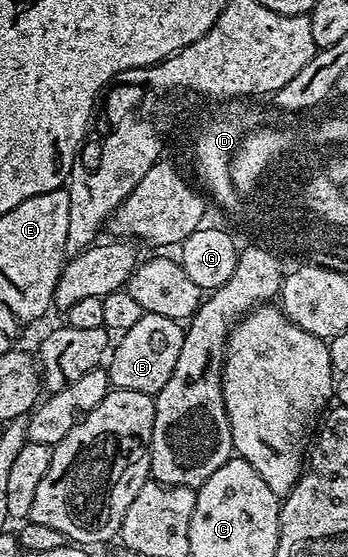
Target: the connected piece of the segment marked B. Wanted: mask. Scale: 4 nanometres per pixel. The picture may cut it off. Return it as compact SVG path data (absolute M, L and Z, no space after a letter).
M143 313L142 319L135 326L120 335L109 355L108 373L111 387L128 392L144 392L151 396L158 394L160 388L168 384L168 376L172 376L176 368L185 335L183 323L179 319Z

